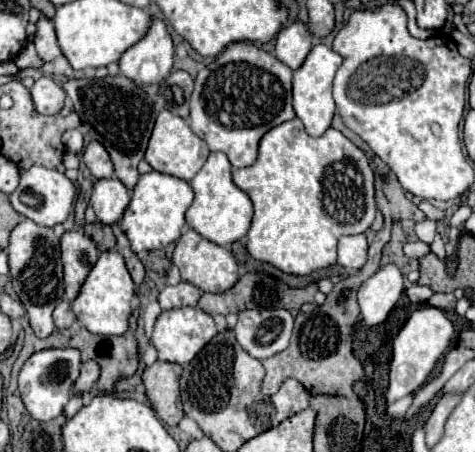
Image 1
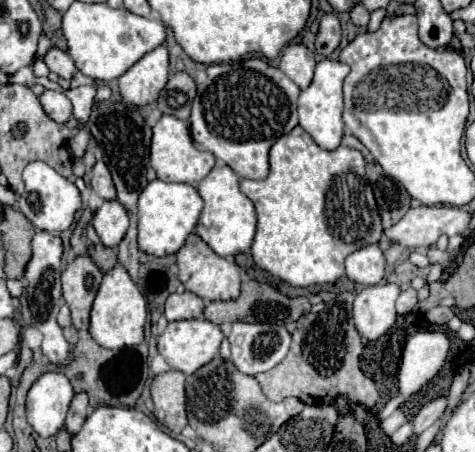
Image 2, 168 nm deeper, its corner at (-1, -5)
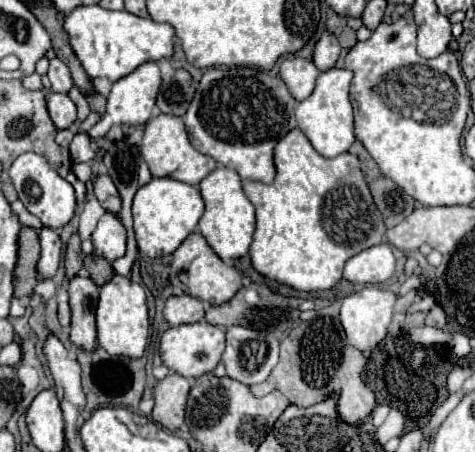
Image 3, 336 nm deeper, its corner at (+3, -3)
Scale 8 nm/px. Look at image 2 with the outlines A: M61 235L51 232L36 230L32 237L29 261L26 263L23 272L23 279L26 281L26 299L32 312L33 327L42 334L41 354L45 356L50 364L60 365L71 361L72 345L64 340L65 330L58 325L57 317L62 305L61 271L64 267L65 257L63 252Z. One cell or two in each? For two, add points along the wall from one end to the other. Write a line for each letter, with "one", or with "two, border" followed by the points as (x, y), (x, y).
A: one

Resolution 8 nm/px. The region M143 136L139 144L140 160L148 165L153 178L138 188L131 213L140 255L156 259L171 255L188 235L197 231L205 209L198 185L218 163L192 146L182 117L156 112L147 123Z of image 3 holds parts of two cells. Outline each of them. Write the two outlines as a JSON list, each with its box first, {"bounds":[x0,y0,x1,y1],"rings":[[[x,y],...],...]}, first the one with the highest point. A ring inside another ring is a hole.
[{"bounds":[139,112,217,186],"rings":[[[156,112],[145,128],[143,139],[139,144],[140,160],[148,165],[153,177],[170,177],[186,184],[197,186],[217,168],[214,158],[201,154],[192,146],[182,117]]]},{"bounds":[131,176,204,259],"rings":[[[168,176],[151,178],[148,183],[138,188],[131,207],[140,255],[151,259],[171,255],[188,235],[197,231],[204,209],[204,199],[198,185],[186,184]]]}]

